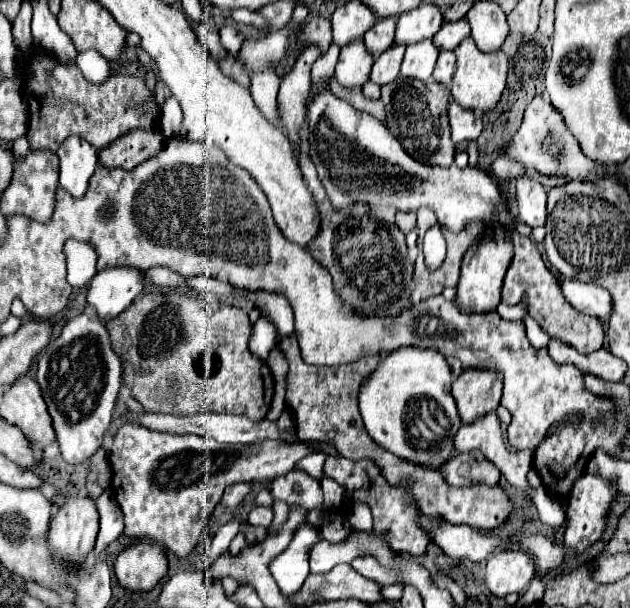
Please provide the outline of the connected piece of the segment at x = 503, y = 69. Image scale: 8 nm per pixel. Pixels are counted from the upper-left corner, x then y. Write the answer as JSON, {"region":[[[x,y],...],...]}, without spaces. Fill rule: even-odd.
{"region":[[[472,37],[464,39],[456,49],[456,71],[454,71],[454,79],[452,79],[452,97],[458,105],[462,105],[464,109],[472,109],[472,111],[492,111],[498,101],[500,95],[506,87],[506,73],[508,73],[508,57],[502,51],[494,51],[494,53],[482,53],[476,43],[472,41]]]}

